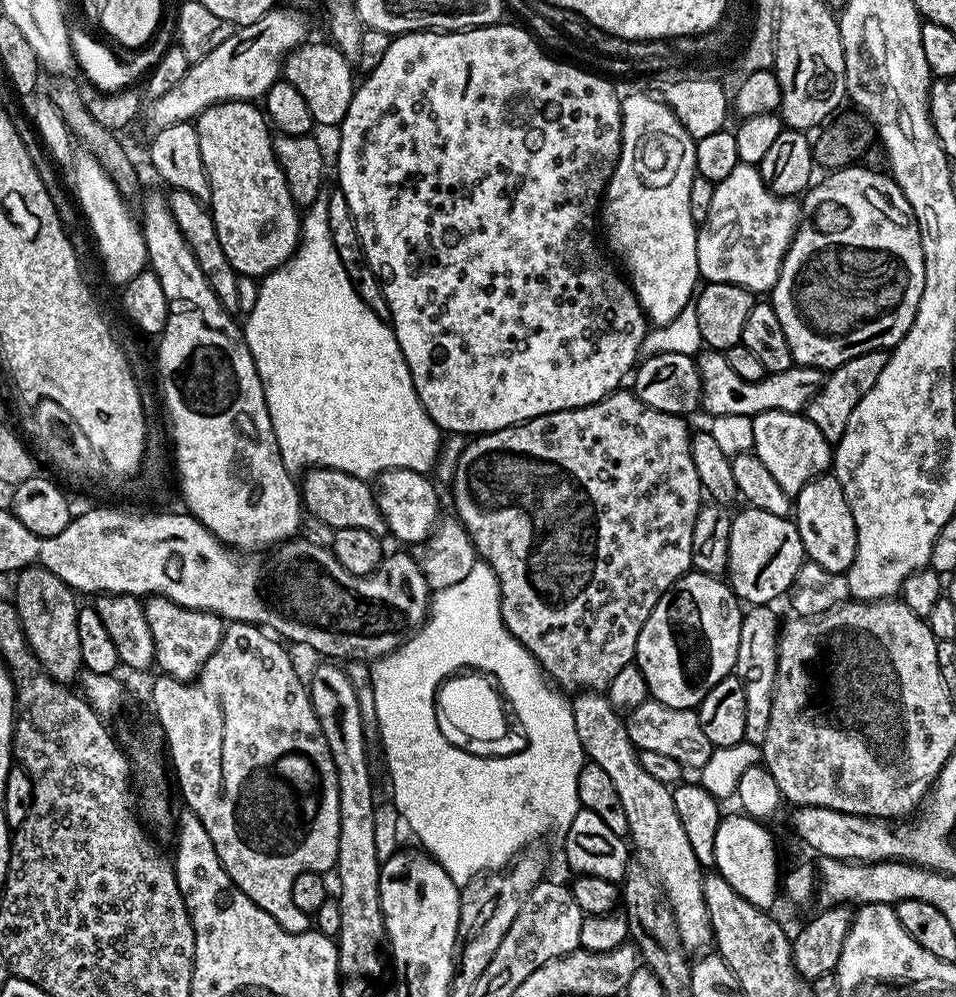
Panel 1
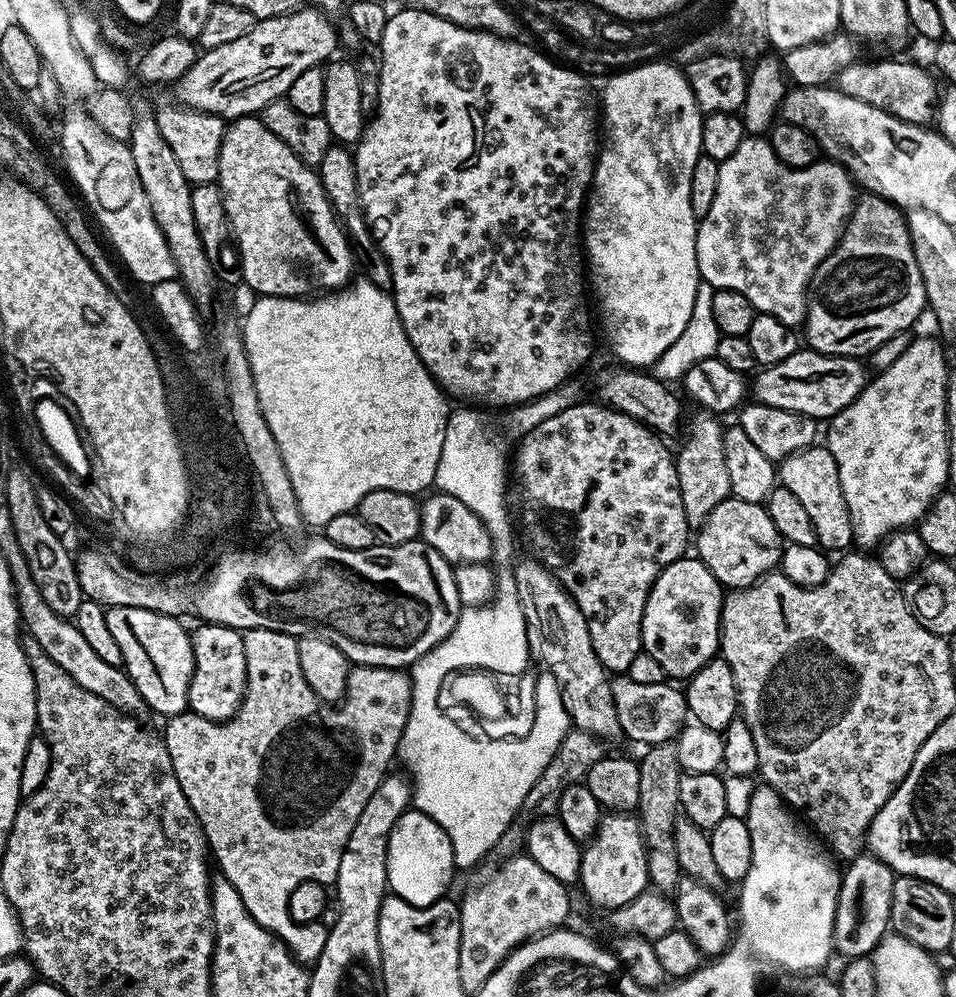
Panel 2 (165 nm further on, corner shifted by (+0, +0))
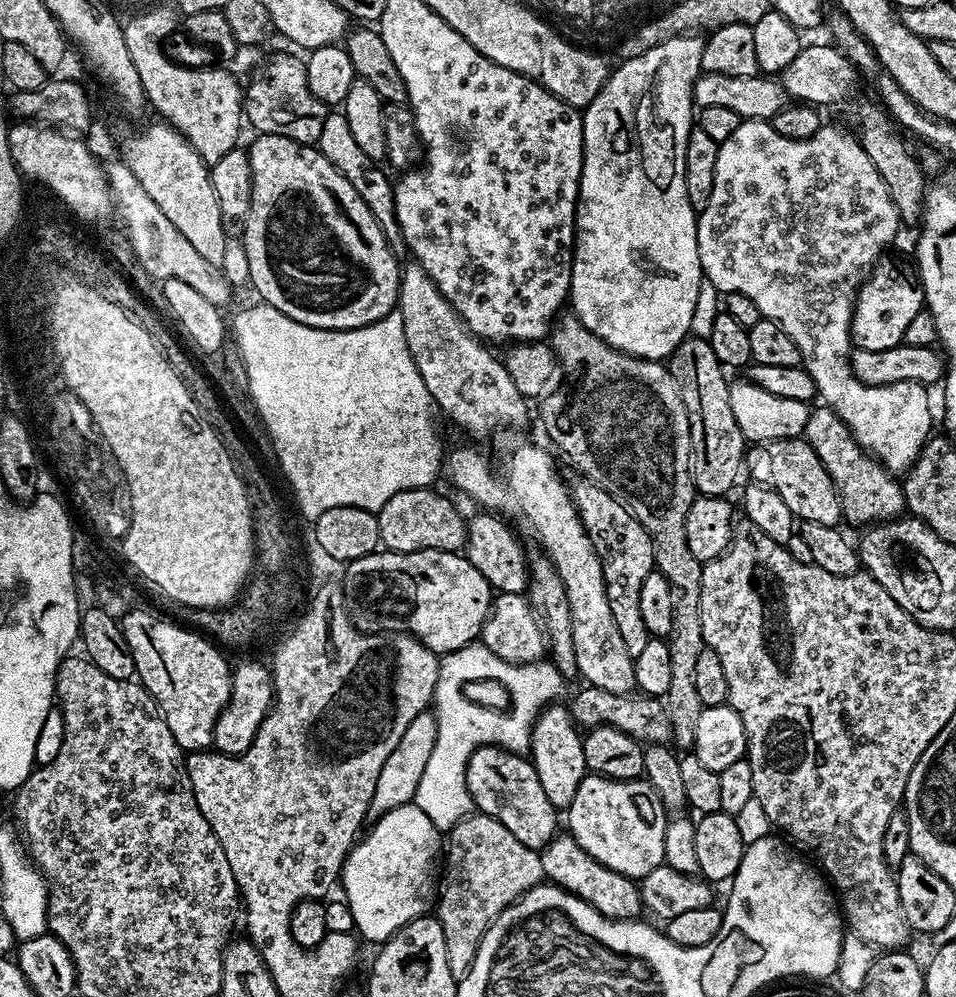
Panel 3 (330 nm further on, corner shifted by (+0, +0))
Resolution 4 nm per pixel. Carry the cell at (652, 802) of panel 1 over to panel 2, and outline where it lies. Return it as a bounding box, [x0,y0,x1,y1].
[514,558,622,742]

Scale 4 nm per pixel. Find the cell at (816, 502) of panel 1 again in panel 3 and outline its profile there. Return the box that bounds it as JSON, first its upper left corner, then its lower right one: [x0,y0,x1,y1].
[746,440,841,526]

